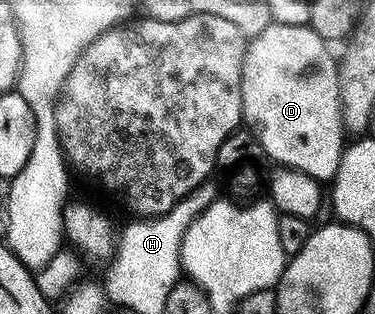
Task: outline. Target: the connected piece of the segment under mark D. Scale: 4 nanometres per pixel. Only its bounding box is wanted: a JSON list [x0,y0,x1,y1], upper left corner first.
[242,22,344,182]

